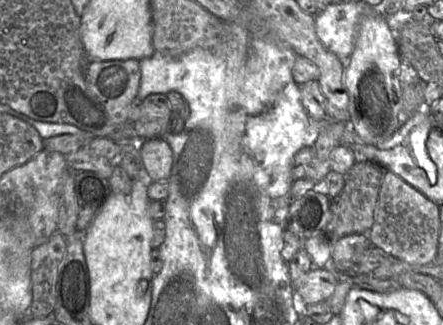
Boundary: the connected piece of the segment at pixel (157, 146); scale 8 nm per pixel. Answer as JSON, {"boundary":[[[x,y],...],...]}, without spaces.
{"boundary":[[[152,138],[138,143],[138,153],[143,169],[151,181],[168,181],[173,153],[162,138]]]}

